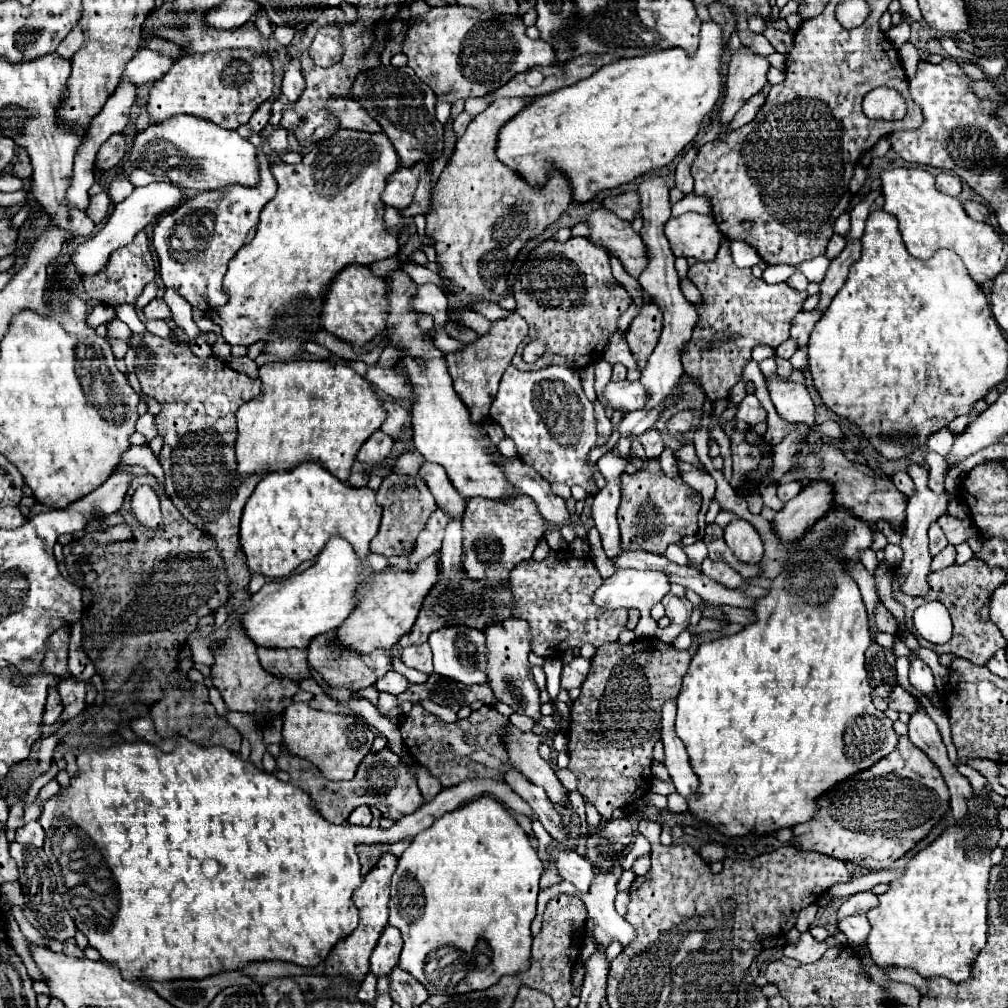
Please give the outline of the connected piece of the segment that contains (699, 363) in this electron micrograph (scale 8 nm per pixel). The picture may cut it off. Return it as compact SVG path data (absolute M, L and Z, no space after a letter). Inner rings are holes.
M725 239L715 261L695 263L689 269L689 279L697 285L705 303L697 307L699 323L683 349L683 369L689 377L701 381L711 401L729 395L731 387L741 379L755 345L771 345L777 349L789 339L791 321L807 299L807 291L791 289L787 283L767 285L763 279L755 279L751 269L737 269L729 245L731 241Z

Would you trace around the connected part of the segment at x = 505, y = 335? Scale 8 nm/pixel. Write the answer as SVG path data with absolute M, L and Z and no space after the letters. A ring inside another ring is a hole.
M511 311L511 315L507 319L495 321L491 331L487 335L479 337L479 341L475 341L473 345L469 345L463 351L445 355L449 375L453 377L455 391L461 397L461 401L467 405L473 421L485 421L489 417L489 407L495 399L501 375L503 375L505 367L511 365L515 349L525 337L527 337L527 323L515 311Z

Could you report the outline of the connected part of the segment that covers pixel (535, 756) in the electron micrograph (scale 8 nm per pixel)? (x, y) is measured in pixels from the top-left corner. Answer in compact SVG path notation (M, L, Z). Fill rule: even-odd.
M513 725L507 727L507 751L511 765L519 769L527 777L527 781L543 787L553 803L565 805L569 793L553 773L551 765L537 753L539 743L541 743L539 735L523 733Z

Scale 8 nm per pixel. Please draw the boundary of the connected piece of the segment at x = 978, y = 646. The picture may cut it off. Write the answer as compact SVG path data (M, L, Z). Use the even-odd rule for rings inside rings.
M967 561L965 565L957 567L957 565L951 565L943 571L935 571L935 573L929 573L929 595L925 599L913 599L913 597L907 597L899 591L893 591L895 599L899 603L905 605L905 611L907 611L907 629L917 637L919 645L921 647L929 647L933 649L937 655L943 655L943 653L949 653L949 655L955 655L955 657L963 657L975 665L985 665L989 661L989 657L995 655L995 651L999 649L1005 649L1007 647L1007 639L1001 635L999 627L993 623L993 621L983 621L979 617L979 611L989 605L991 597L993 597L993 591L1005 583L1005 575L1001 569L987 569L987 565L983 565L983 561ZM923 601L941 601L947 609L949 609L949 615L953 619L953 639L949 639L945 645L933 645L929 641L925 641L923 637L919 637L915 625L913 625L913 611L923 603Z

